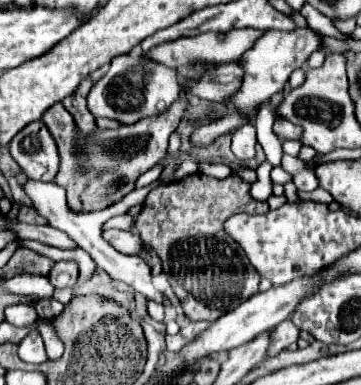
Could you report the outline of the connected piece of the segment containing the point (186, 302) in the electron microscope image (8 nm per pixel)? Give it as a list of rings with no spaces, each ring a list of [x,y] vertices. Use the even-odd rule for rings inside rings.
[[[194,173],[168,185],[156,187],[148,193],[148,207],[144,207],[142,213],[136,217],[136,229],[140,231],[142,241],[158,253],[162,261],[162,271],[168,277],[172,291],[180,299],[182,309],[190,321],[216,321],[218,317],[222,317],[222,313],[228,313],[230,309],[238,307],[242,301],[258,293],[260,277],[250,265],[242,247],[238,253],[238,243],[232,241],[232,237],[224,231],[224,223],[236,213],[266,213],[268,209],[270,207],[266,201],[260,203],[250,197],[250,185],[234,173],[226,179]]]

